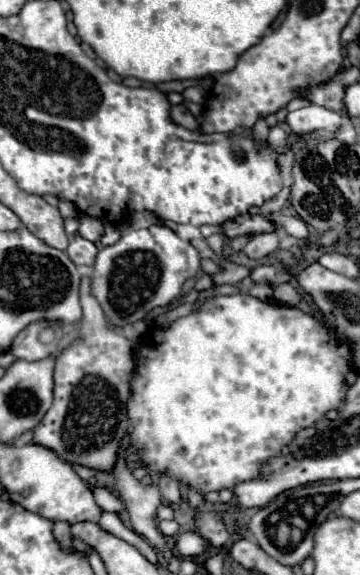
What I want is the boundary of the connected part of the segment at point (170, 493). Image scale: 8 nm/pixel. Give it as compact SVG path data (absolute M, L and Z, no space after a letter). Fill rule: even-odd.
M161 474L159 478L159 490L161 490L161 496L167 504L179 504L181 502L181 486L177 480Z

